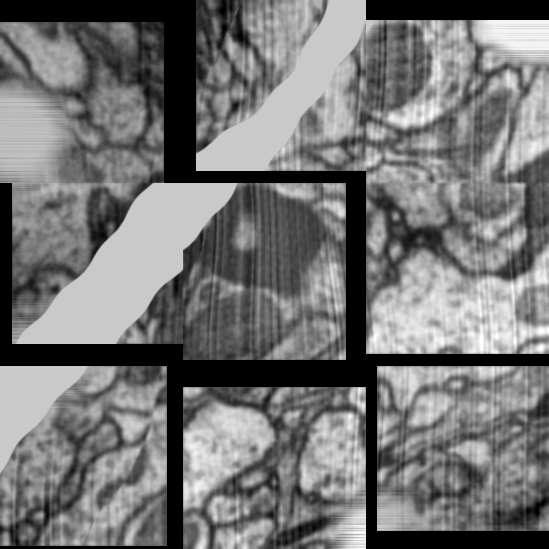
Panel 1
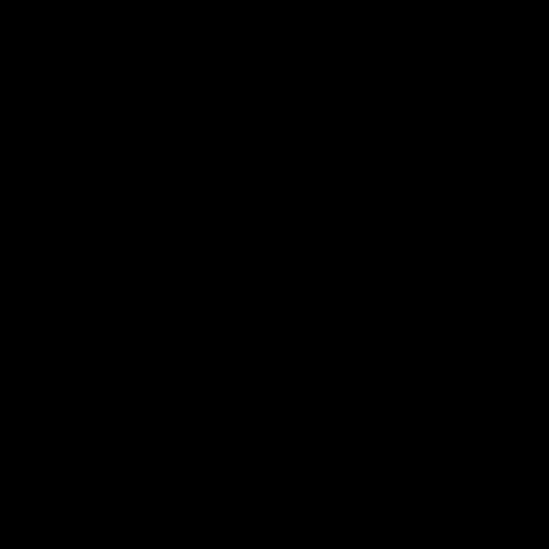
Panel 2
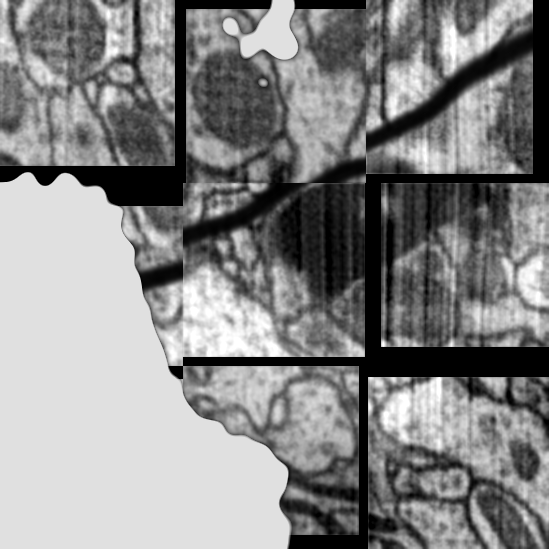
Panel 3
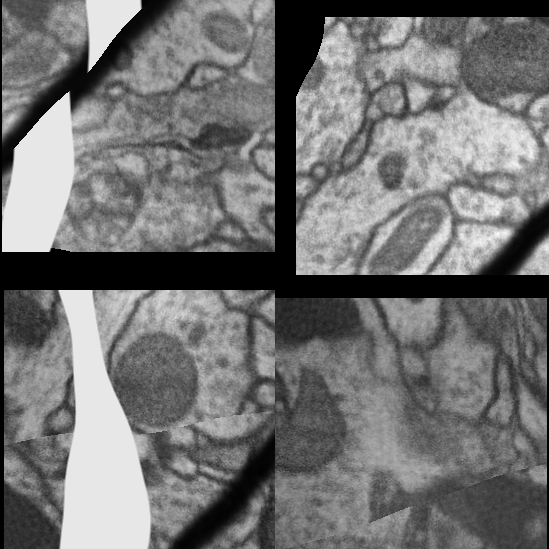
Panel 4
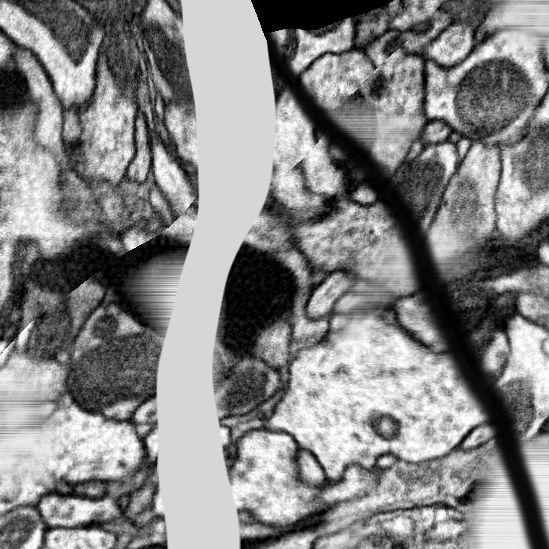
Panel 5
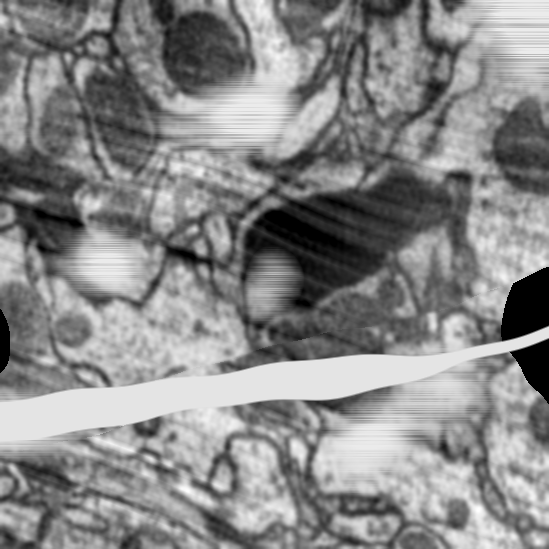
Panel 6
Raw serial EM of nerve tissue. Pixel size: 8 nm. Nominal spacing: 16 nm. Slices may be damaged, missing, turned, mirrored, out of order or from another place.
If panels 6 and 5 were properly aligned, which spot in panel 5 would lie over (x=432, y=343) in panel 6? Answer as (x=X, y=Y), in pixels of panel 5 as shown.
(x=19, y=355)

